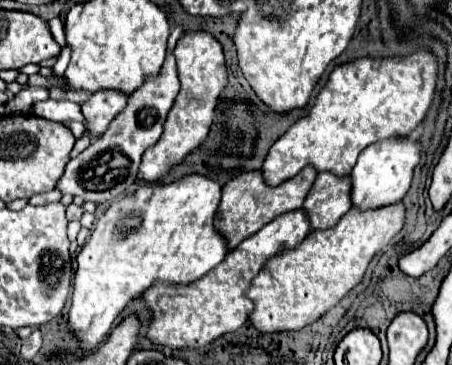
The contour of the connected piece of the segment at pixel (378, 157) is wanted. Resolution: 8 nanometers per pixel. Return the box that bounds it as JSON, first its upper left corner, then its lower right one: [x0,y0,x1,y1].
[352,136,422,210]

